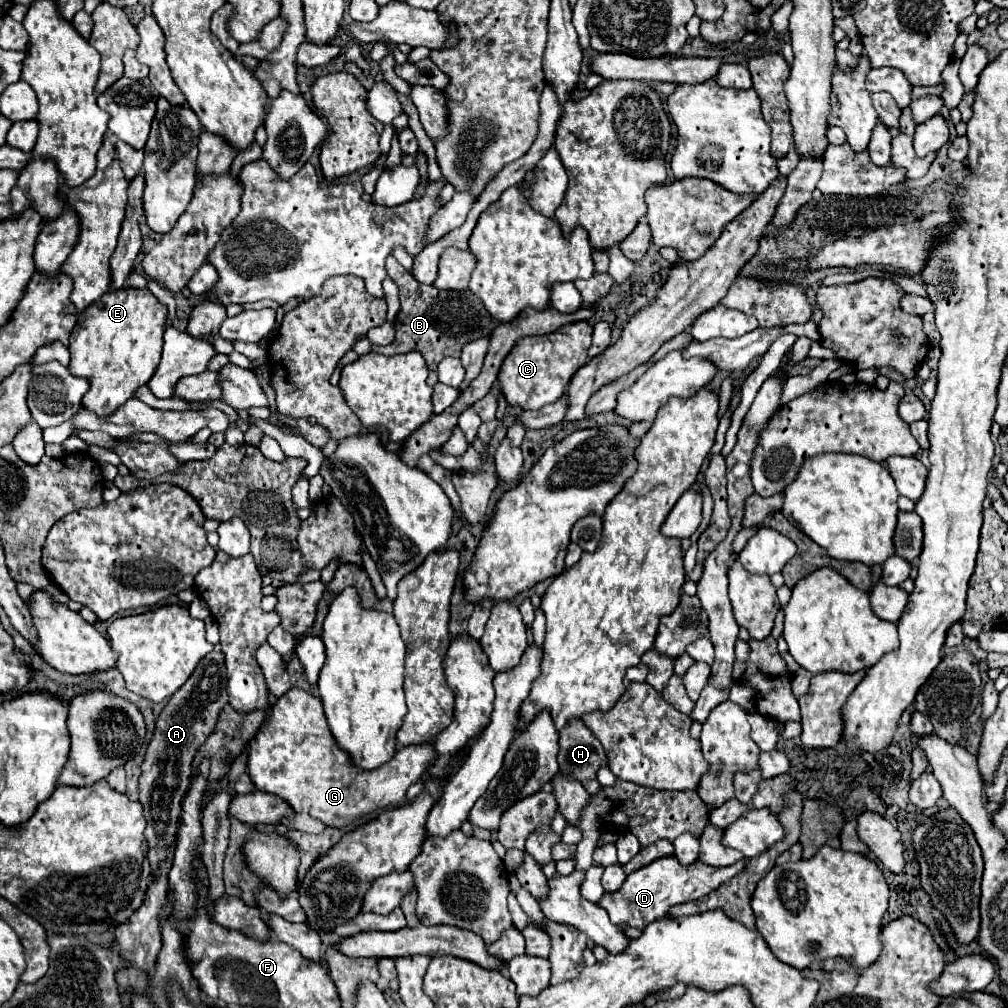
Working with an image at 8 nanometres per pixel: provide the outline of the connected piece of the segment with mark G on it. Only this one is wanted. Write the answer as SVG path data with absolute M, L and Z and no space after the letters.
M291 688L273 704L271 716L247 750L247 772L257 790L277 794L287 800L295 812L307 812L311 818L335 828L345 828L369 812L403 802L407 788L425 780L429 776L429 764L439 758L433 742L403 746L387 764L377 770L363 770L355 766L351 756L335 742L325 720L321 698L299 688Z

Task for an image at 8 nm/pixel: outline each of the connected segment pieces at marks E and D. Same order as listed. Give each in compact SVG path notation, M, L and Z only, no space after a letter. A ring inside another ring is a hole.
M135 288L107 292L105 296L101 296L83 310L81 322L75 326L69 340L69 350L71 350L69 372L87 378L91 384L89 392L83 396L83 408L95 412L99 418L111 416L121 404L125 404L129 398L135 396L139 386L151 380L161 356L165 318L167 318L167 308L149 290L135 290Z
M665 856L665 858L659 858L651 864L635 870L633 874L629 874L617 892L603 894L603 898L599 900L599 906L603 906L607 910L613 924L627 922L629 926L643 930L649 922L663 918L671 906L707 896L709 892L719 888L723 882L727 882L733 876L737 876L739 872L743 872L745 866L747 866L747 858L743 858L731 866L715 868L715 866L703 864L701 860L695 860L693 864L683 866L675 856Z

